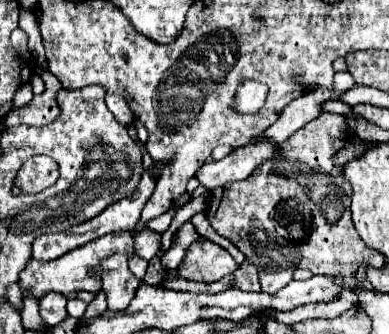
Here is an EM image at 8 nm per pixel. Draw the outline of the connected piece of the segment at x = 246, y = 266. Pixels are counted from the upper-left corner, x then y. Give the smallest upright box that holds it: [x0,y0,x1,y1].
[234,262,260,292]

